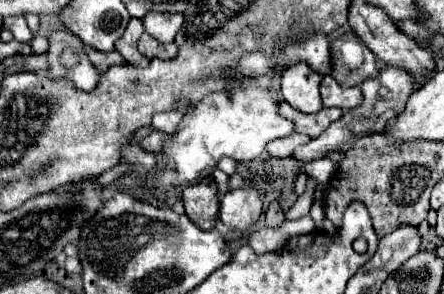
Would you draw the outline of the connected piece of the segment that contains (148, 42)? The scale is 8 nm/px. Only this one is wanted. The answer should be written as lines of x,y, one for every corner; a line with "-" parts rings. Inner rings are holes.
143,33
143,35
141,35
141,39
139,39
139,49
141,49
141,53
143,53
145,57
149,57
149,59
153,59
153,57
173,59
173,57
177,57
177,51
179,51
175,43
165,45
165,43
157,41
155,37
151,37
149,33

